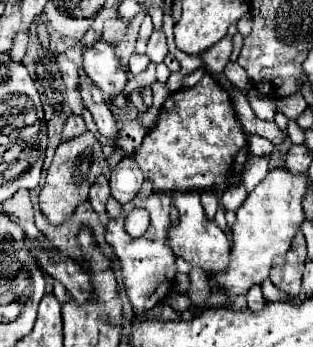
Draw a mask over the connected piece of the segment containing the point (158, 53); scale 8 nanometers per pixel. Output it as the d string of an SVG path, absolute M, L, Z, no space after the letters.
M154 32L154 34L150 36L148 48L146 48L148 58L158 64L158 62L164 60L166 52L168 52L168 46L166 46L166 36L164 36L164 32Z

